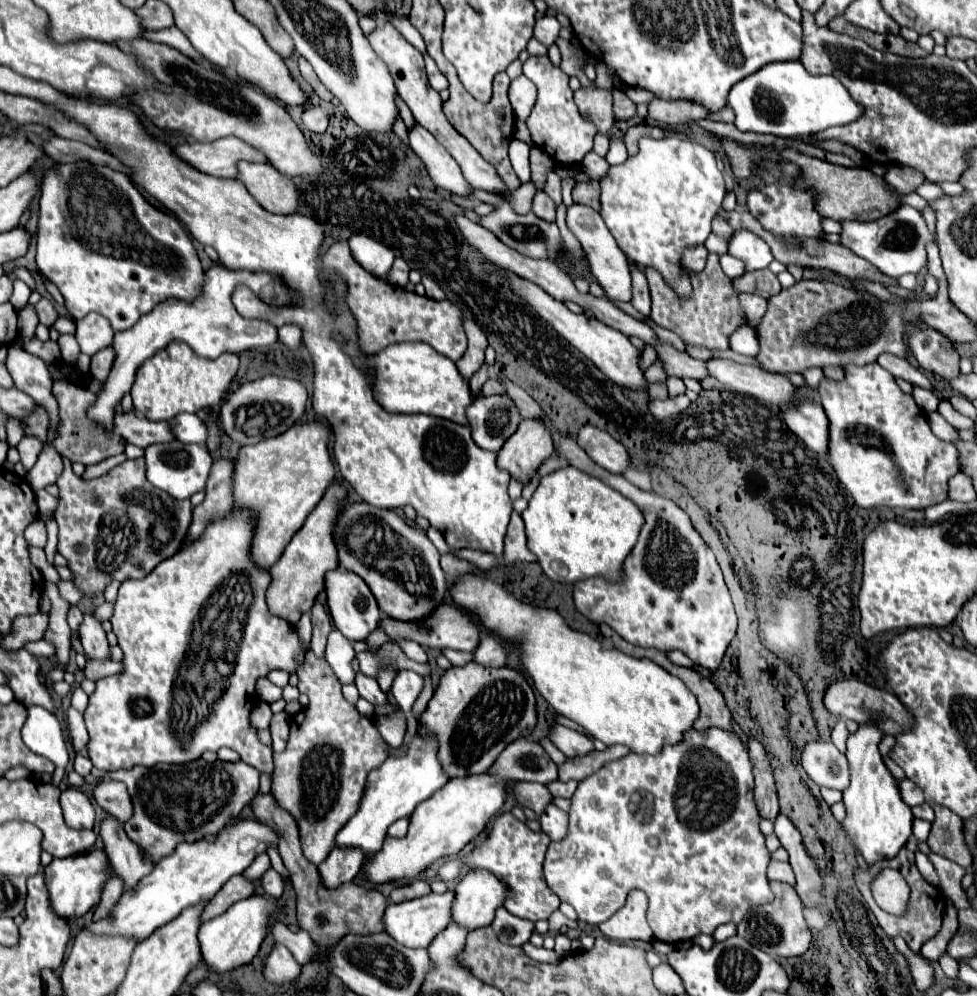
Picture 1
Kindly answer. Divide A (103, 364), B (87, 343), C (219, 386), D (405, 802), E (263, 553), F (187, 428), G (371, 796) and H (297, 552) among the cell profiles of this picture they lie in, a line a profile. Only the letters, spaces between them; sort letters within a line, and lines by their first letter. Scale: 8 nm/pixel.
A
B
C
D G
E
F
H

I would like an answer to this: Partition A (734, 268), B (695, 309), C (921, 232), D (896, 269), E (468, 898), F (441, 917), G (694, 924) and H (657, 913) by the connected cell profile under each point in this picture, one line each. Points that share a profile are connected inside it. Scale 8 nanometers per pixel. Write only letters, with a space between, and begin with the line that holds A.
A
B
C D
E
F
G H

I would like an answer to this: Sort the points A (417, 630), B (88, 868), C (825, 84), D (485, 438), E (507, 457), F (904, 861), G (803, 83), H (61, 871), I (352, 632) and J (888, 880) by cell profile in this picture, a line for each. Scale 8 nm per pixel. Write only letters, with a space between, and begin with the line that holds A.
A
B H
C G
D
E
F
I
J

